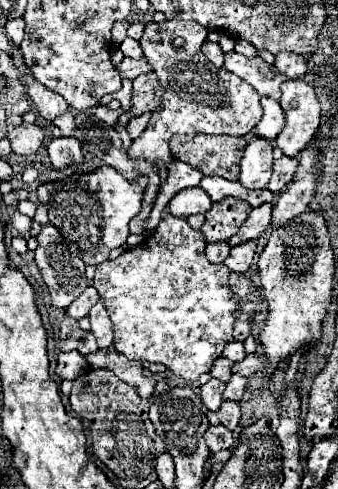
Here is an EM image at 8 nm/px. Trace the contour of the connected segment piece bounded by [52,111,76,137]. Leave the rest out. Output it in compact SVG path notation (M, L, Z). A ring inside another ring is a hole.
M66 111L66 113L62 113L62 115L58 115L54 121L52 121L62 133L64 133L64 137L70 137L72 135L72 131L74 131L74 115L70 113L70 111Z

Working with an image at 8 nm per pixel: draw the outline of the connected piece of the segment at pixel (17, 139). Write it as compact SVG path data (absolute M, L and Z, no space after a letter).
M22 123L18 129L8 133L8 139L12 143L12 151L20 155L32 155L40 149L44 143L44 131L38 125Z

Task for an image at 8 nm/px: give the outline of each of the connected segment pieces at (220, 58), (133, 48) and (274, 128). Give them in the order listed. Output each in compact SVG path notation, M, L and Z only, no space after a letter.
M204 41L204 45L202 45L202 53L204 53L216 67L222 67L222 65L224 65L224 53L222 53L222 49L220 49L218 43Z
M126 37L126 39L122 41L120 49L122 49L122 53L124 53L126 57L132 57L132 59L140 59L140 57L142 57L142 47L140 47L140 43L138 43L136 39L132 39L132 37Z
M262 97L262 107L264 107L264 115L262 115L260 123L254 127L254 131L250 131L250 133L254 137L274 141L278 137L278 131L282 131L282 127L284 127L284 111L282 111L280 103L276 103L274 99L268 99L268 97Z

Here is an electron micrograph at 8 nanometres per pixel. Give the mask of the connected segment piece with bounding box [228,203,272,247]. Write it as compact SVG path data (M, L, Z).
M264 203L264 205L256 207L256 209L252 209L246 223L240 227L240 231L234 235L234 239L230 239L228 243L234 247L238 243L260 237L266 231L266 227L270 225L270 219L272 219L272 205L270 203Z

